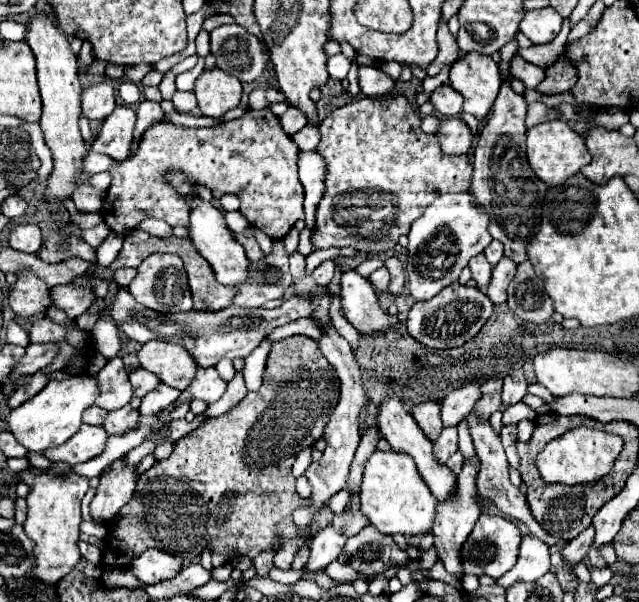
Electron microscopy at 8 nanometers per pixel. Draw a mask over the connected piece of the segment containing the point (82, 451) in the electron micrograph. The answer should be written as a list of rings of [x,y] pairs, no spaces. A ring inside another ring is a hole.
[[[82,425],[80,431],[76,435],[72,435],[72,439],[68,439],[68,443],[62,443],[60,447],[52,447],[50,451],[46,451],[46,457],[50,461],[62,461],[66,465],[84,463],[84,461],[100,455],[106,439],[108,439],[108,435],[102,427]]]

